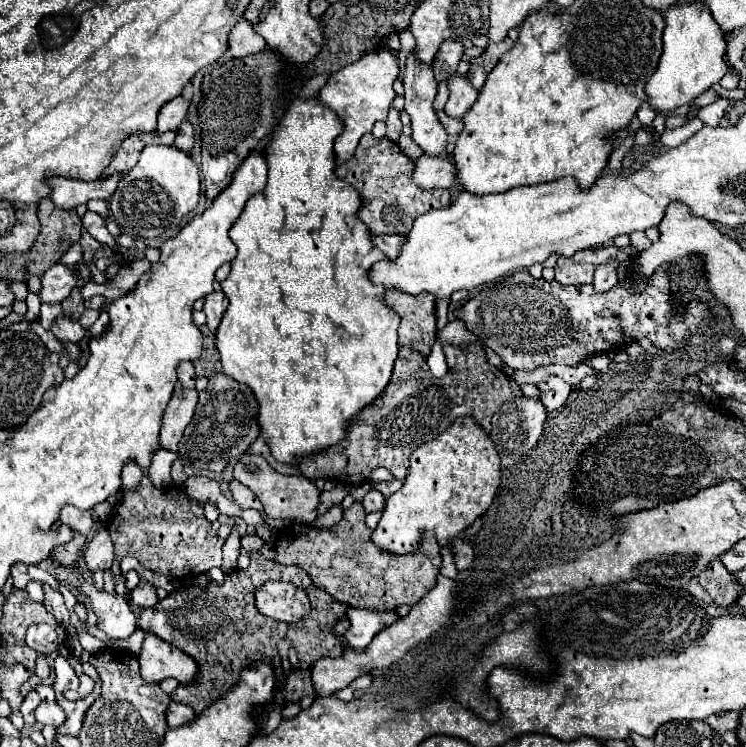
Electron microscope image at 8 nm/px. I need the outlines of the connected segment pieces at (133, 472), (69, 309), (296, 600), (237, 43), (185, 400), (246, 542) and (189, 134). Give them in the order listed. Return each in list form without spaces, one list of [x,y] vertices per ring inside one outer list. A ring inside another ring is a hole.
[[[128,461],[126,467],[122,469],[122,489],[136,489],[138,483],[144,477],[144,469],[140,469],[140,465],[136,467],[136,461]]]
[[[76,285],[76,289],[72,291],[72,295],[68,295],[68,299],[64,299],[62,309],[64,309],[64,315],[66,315],[66,317],[80,319],[80,315],[82,315],[84,309],[86,309],[84,303],[82,303],[82,297],[80,297],[80,285]]]
[[[264,583],[256,591],[256,607],[272,619],[292,623],[298,613],[308,611],[308,597],[302,589],[288,583]]]
[[[242,17],[240,23],[236,23],[236,27],[230,31],[228,47],[232,57],[242,57],[266,49],[266,41],[254,31],[254,25]]]
[[[182,389],[172,395],[164,417],[162,417],[162,429],[160,429],[160,447],[178,451],[178,441],[184,435],[186,425],[190,423],[194,409],[198,403],[198,391],[196,389]]]
[[[244,535],[242,537],[242,549],[246,553],[260,553],[264,541],[258,537],[258,535]]]
[[[184,119],[182,125],[178,127],[174,145],[176,145],[178,149],[182,149],[182,151],[190,151],[192,145],[194,145],[194,129],[192,129],[192,125],[190,125],[186,119]]]

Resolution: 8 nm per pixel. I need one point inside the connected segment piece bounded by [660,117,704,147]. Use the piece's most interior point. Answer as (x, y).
(676, 137)

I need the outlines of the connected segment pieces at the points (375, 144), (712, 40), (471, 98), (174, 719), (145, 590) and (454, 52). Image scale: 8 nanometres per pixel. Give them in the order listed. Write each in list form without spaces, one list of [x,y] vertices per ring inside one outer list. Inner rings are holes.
[[[366,133],[360,139],[360,145],[356,149],[356,155],[348,161],[336,167],[336,177],[350,183],[360,199],[362,207],[358,209],[358,219],[374,233],[398,233],[404,235],[408,227],[414,223],[416,217],[424,215],[432,209],[442,209],[450,205],[450,193],[448,189],[432,189],[432,191],[420,191],[412,183],[412,163],[398,147],[398,143],[382,137],[376,139],[372,133]]]
[[[676,3],[664,13],[664,21],[664,51],[654,75],[644,87],[648,105],[658,115],[670,115],[674,109],[694,103],[702,91],[716,85],[728,73],[724,61],[726,41],[712,15],[708,15],[708,7],[702,3]]]
[[[464,73],[452,75],[448,79],[448,89],[450,89],[450,99],[448,99],[444,111],[446,111],[446,115],[460,119],[468,111],[468,107],[472,107],[472,103],[476,101],[478,91],[472,87],[468,75],[464,75]]]
[[[170,703],[168,713],[166,713],[166,719],[168,719],[168,727],[182,727],[182,725],[194,721],[194,719],[196,719],[196,713],[194,713],[194,709],[188,707],[188,705]]]
[[[144,581],[138,583],[138,587],[134,587],[132,591],[128,591],[130,597],[130,605],[136,609],[146,609],[146,607],[154,607],[158,603],[156,599],[156,589]]]
[[[444,41],[440,45],[440,51],[436,53],[434,63],[432,63],[432,71],[434,71],[436,81],[448,79],[458,69],[462,53],[464,53],[464,47],[458,41]]]

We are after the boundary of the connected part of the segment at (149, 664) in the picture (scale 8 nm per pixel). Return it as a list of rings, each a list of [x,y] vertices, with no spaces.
[[[146,633],[142,651],[138,655],[140,661],[140,675],[148,683],[160,683],[162,679],[174,677],[180,683],[192,681],[198,667],[192,657],[188,657],[178,647],[172,647],[164,639],[156,637],[154,633]]]

